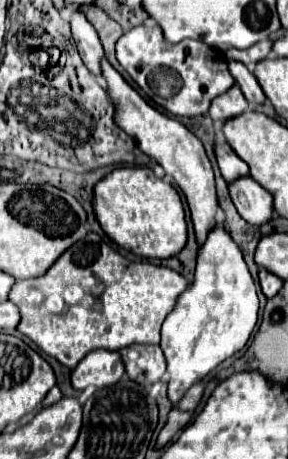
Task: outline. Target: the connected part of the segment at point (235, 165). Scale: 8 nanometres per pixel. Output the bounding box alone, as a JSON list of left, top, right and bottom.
[215,141,249,181]

